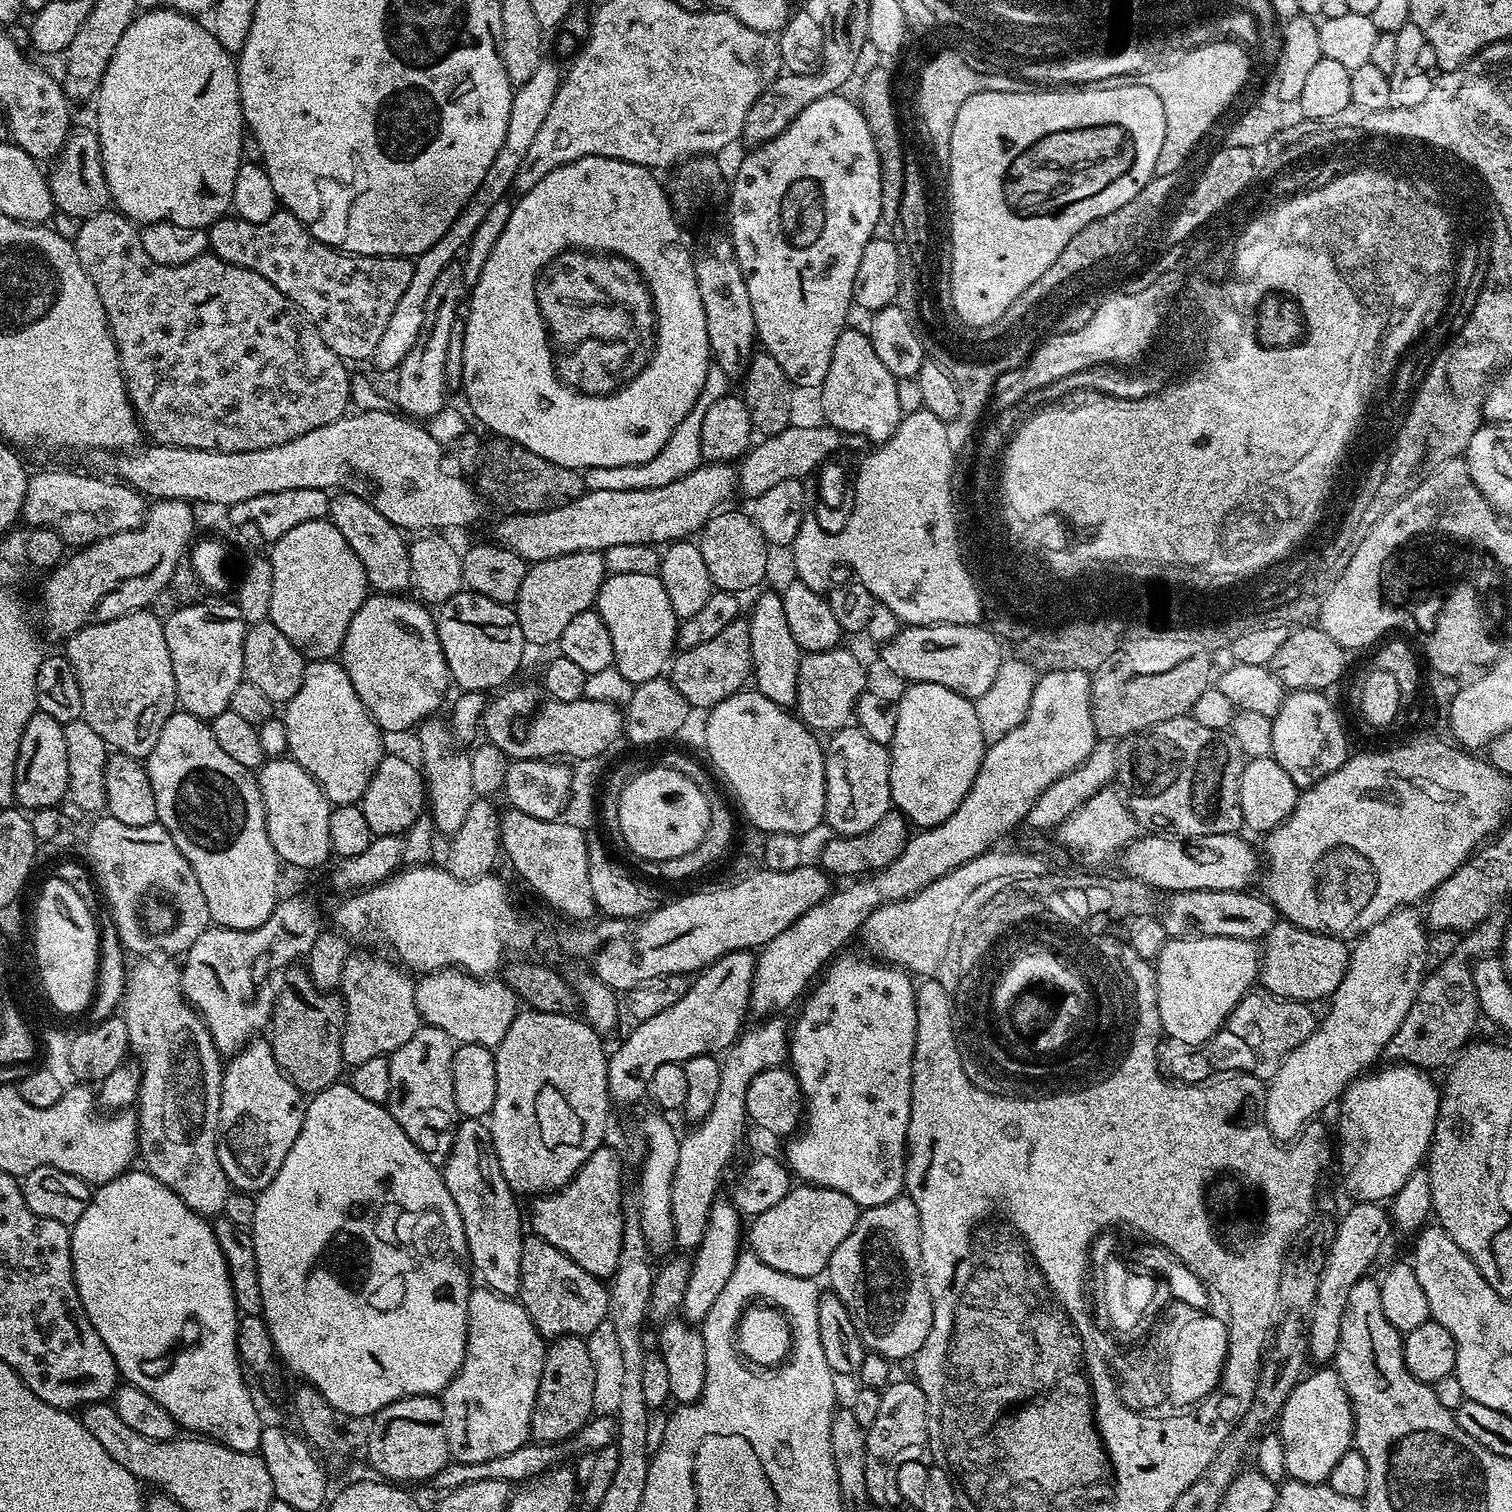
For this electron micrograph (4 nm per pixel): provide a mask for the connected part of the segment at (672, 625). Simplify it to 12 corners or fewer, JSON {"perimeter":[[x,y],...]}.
{"perimeter":[[605,575],[594,610],[631,684],[669,667],[678,621],[659,575]]}

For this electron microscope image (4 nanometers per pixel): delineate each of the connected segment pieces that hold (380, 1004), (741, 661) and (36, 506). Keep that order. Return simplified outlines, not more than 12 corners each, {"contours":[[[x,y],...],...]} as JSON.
{"contours":[[[346,958],[342,1058],[391,1056],[422,1026],[413,977]],[[744,618],[677,651],[670,681],[693,709],[711,710],[751,674]],[[35,472],[22,520],[68,546],[144,523],[145,497],[80,472]]]}

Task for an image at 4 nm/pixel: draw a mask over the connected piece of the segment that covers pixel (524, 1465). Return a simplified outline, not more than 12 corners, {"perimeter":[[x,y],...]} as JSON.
{"perimeter":[[593,1415],[568,1440],[529,1442],[490,1458],[452,1460],[430,1481],[470,1482],[518,1486],[575,1456],[613,1447],[615,1415]]}

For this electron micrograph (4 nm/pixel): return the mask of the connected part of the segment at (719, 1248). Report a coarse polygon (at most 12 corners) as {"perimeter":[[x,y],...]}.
{"perimeter":[[731,1199],[712,1203],[683,1319],[703,1322],[742,1251]]}

